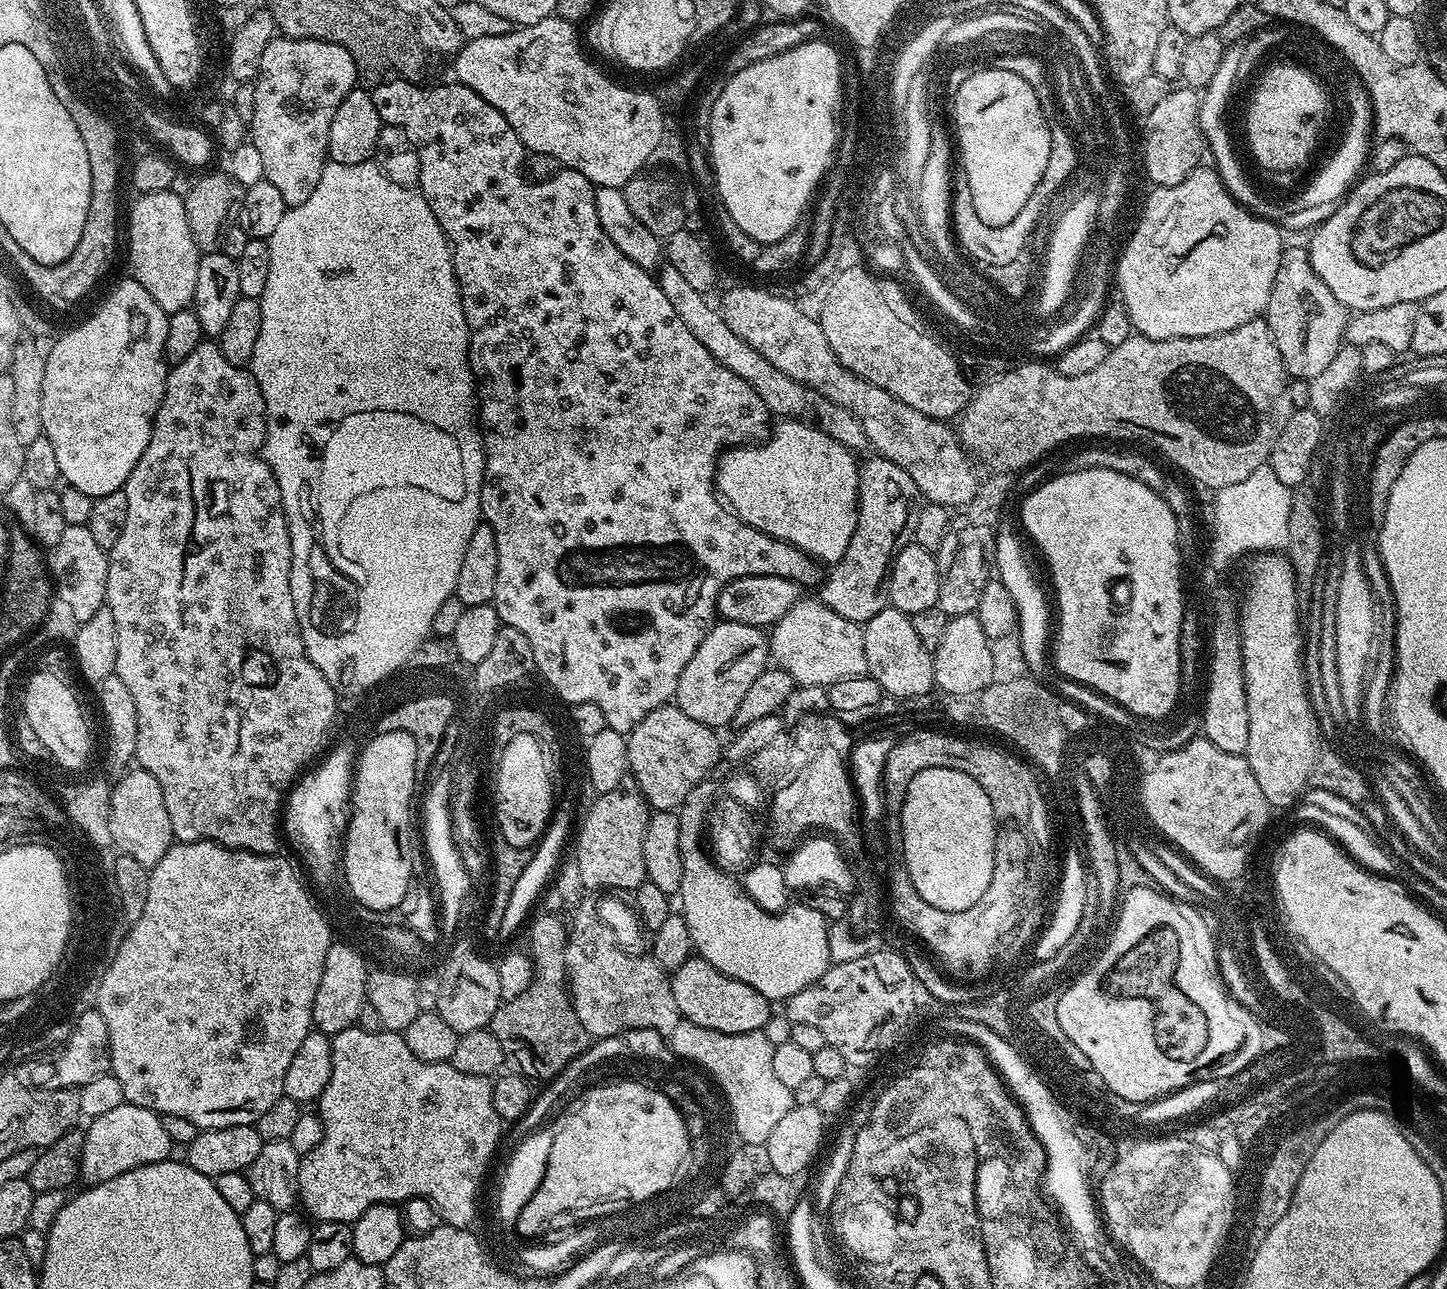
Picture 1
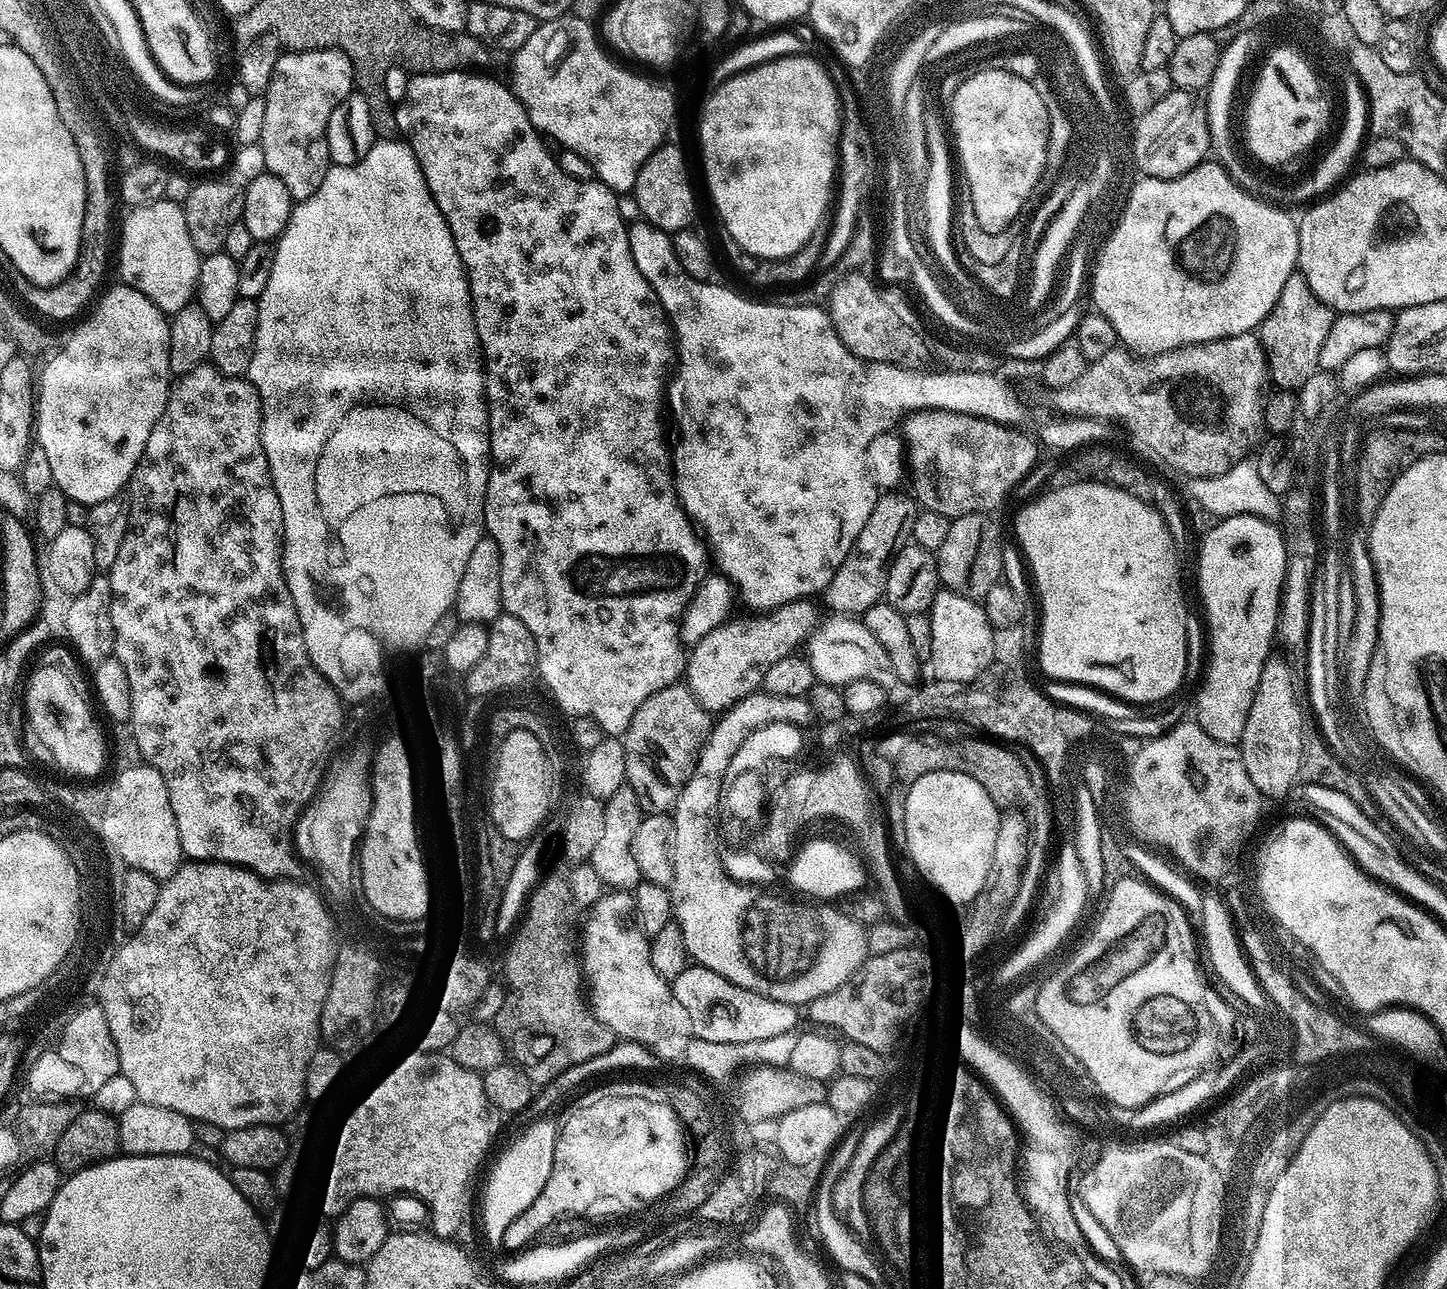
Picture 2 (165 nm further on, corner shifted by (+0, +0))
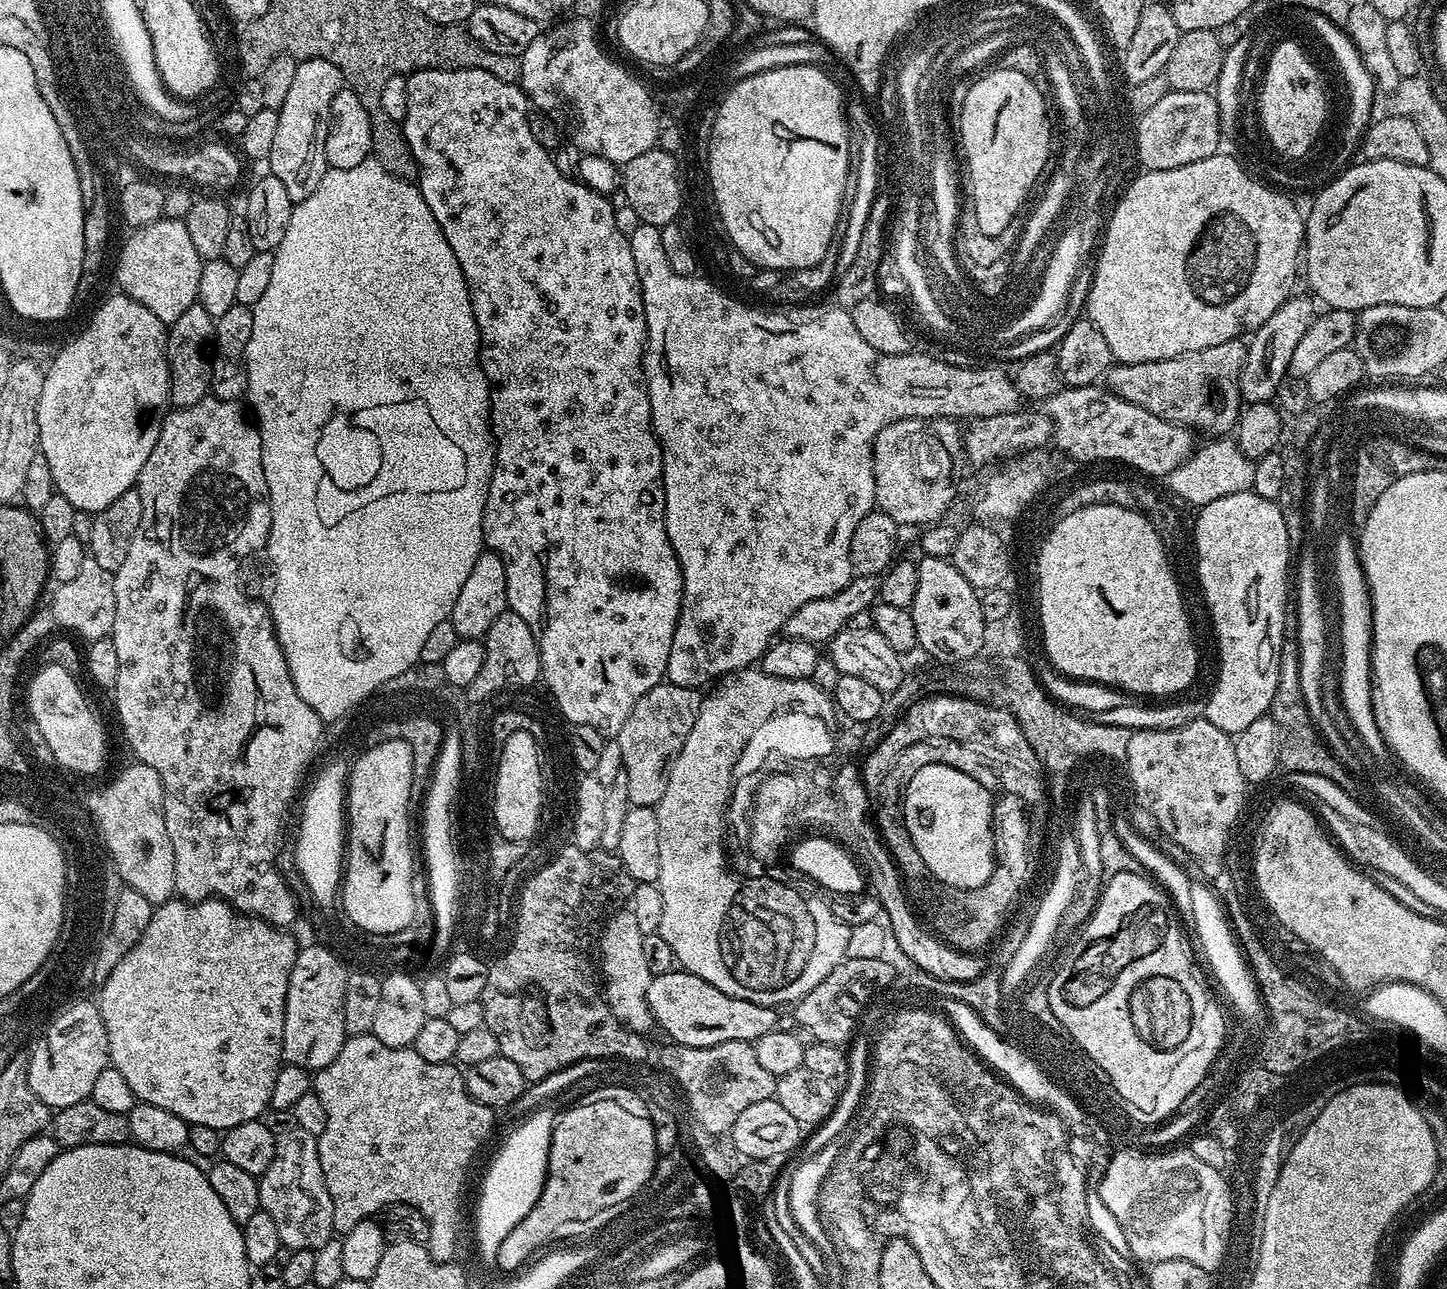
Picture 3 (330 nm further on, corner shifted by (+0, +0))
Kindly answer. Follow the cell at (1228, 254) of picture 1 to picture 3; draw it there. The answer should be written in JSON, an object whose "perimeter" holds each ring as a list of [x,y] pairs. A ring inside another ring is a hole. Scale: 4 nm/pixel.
{"perimeter":[[[1224,155],[1202,158],[1202,162],[1192,162],[1191,168],[1180,169],[1180,172],[1163,172],[1147,176],[1128,193],[1128,200],[1121,204],[1120,210],[1116,213],[1116,220],[1106,220],[1106,231],[1098,248],[1100,257],[1096,260],[1094,305],[1089,313],[1094,326],[1098,326],[1098,330],[1102,330],[1103,336],[1106,337],[1113,361],[1122,364],[1158,362],[1194,350],[1206,350],[1222,342],[1230,342],[1255,332],[1258,326],[1262,326],[1262,322],[1266,322],[1266,318],[1270,318],[1270,314],[1274,314],[1274,310],[1278,310],[1278,306],[1282,306],[1282,302],[1286,302],[1288,297],[1293,295],[1296,268],[1298,272],[1302,264],[1305,217],[1296,209],[1294,201],[1287,200],[1282,193],[1275,192],[1272,188],[1267,188],[1268,184],[1263,179],[1248,173],[1236,160],[1235,155]]]}

